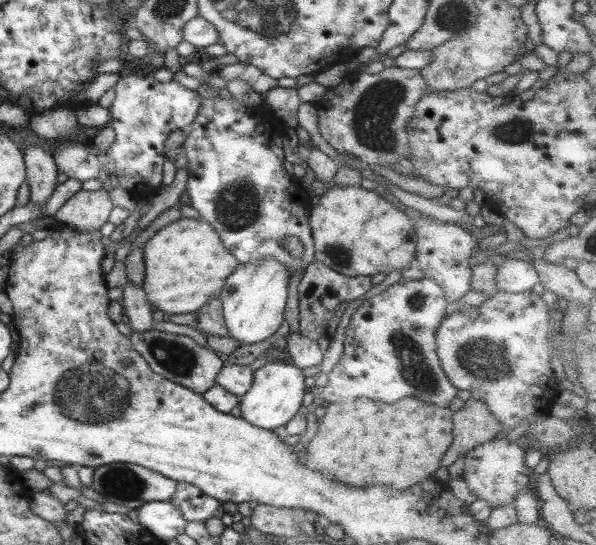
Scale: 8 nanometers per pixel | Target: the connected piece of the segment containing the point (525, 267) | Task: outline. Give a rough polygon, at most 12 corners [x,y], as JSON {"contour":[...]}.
{"contour":[[498,261],[498,291],[522,293],[539,283],[530,261]]}

